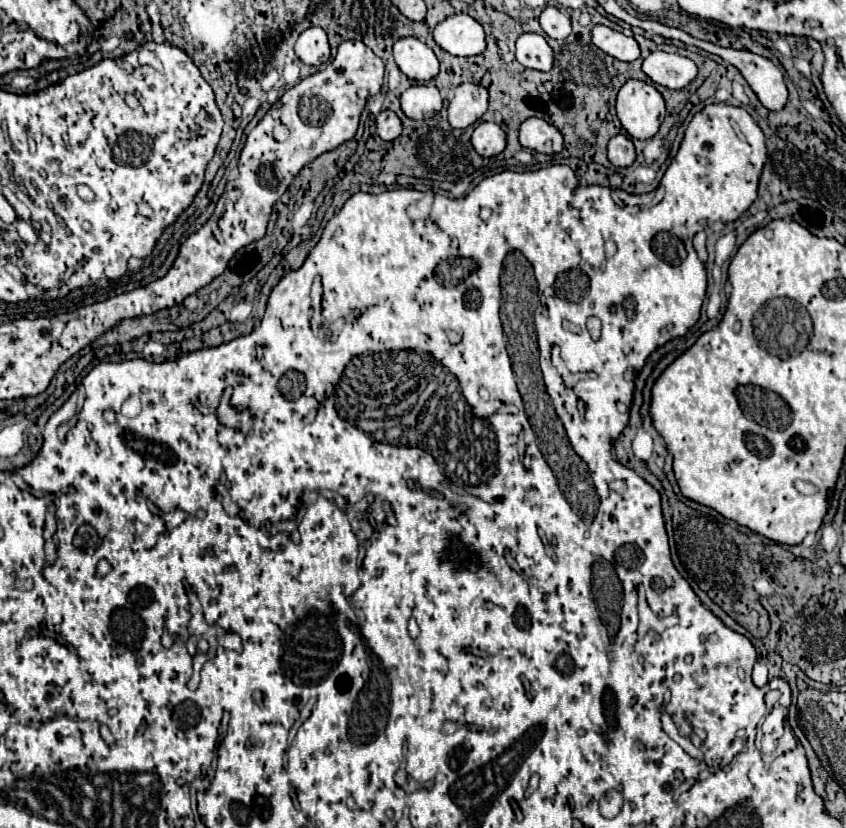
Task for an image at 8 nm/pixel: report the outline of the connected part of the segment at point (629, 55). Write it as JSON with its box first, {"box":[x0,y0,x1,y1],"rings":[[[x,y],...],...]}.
{"box":[591,25,639,61],"rings":[[[595,25],[591,31],[593,43],[607,55],[619,59],[619,61],[635,61],[639,57],[639,45],[633,37],[627,37],[619,31],[613,31],[605,25]]]}

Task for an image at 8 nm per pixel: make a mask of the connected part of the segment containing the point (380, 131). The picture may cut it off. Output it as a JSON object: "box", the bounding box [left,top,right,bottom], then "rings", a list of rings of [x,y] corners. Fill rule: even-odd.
{"box":[377,111,401,141],"rings":[[[381,111],[377,115],[377,135],[383,141],[393,141],[401,135],[401,119],[393,111]]]}

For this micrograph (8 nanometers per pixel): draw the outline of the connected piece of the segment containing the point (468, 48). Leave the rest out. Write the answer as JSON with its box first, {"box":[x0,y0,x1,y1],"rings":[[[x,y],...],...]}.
{"box":[433,13,485,55],"rings":[[[467,13],[451,15],[433,31],[435,43],[451,55],[479,55],[485,51],[485,33]]]}

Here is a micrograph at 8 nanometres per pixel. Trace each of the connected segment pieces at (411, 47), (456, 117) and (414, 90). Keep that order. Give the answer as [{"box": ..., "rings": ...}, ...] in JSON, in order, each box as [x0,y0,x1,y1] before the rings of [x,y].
[{"box":[393,37,439,81],"rings":[[[415,37],[399,39],[393,45],[393,57],[397,67],[413,81],[431,81],[439,73],[435,53]]]},{"box":[447,83,489,129],"rings":[[[461,83],[455,89],[455,95],[447,107],[449,123],[457,129],[465,129],[465,127],[473,125],[487,111],[487,99],[489,99],[489,95],[483,85]]]},{"box":[401,85,443,119],"rings":[[[411,85],[401,95],[401,109],[409,119],[431,119],[441,111],[443,99],[435,85]]]}]

